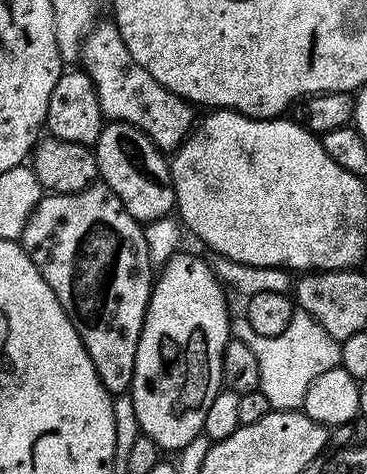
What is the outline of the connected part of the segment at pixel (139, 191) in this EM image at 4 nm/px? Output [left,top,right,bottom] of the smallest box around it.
[95,123,177,226]

